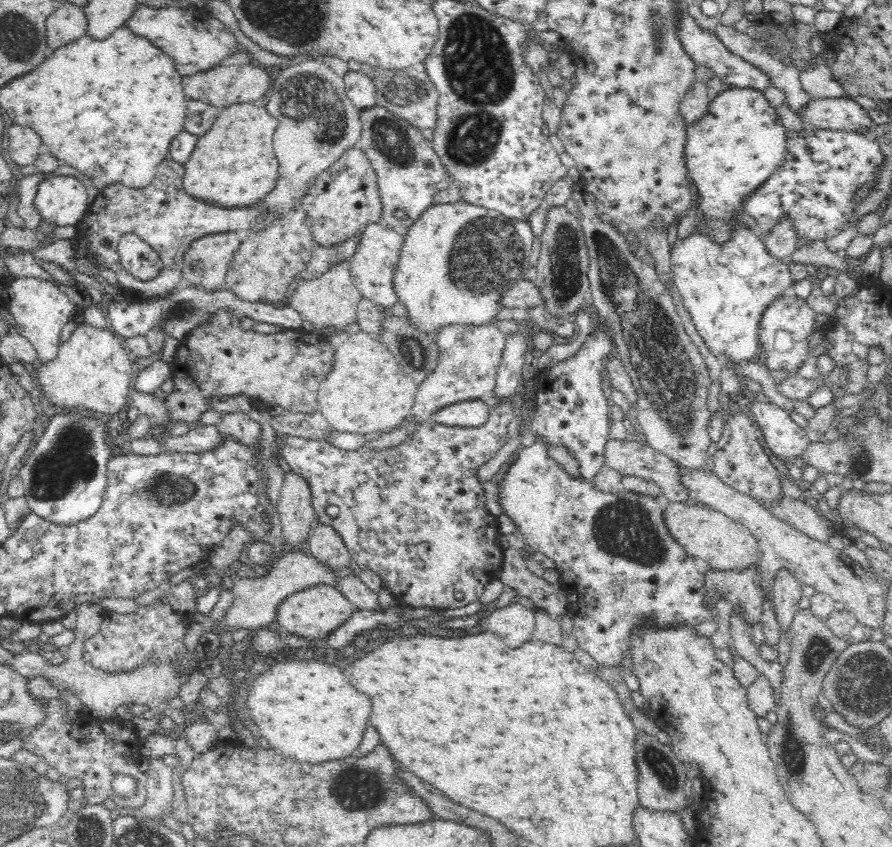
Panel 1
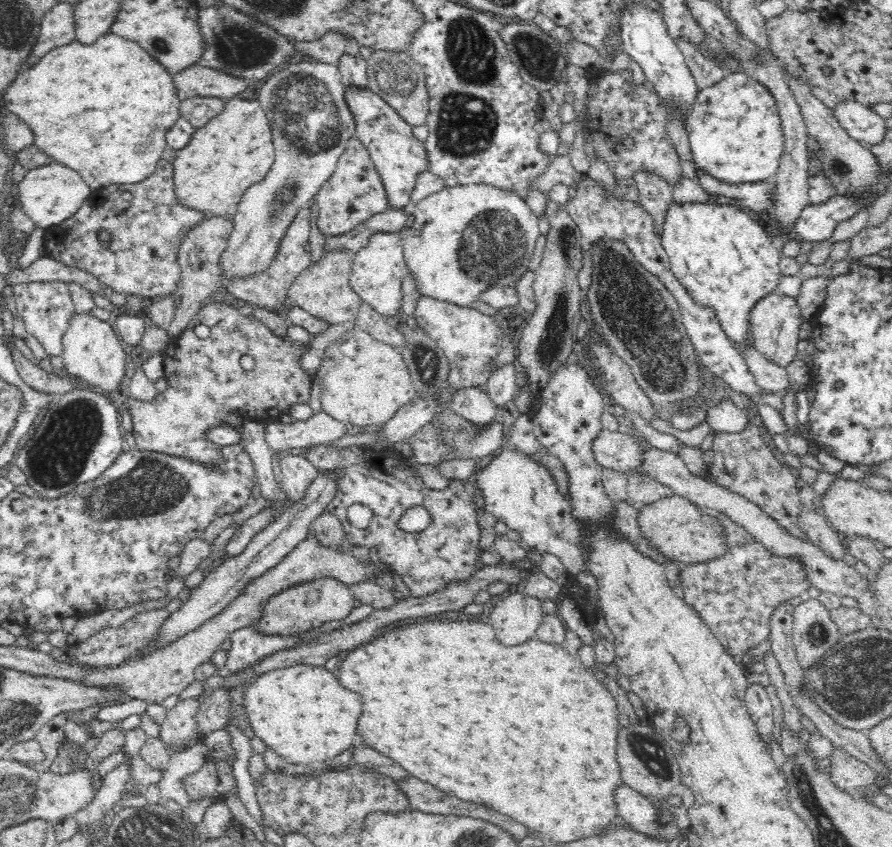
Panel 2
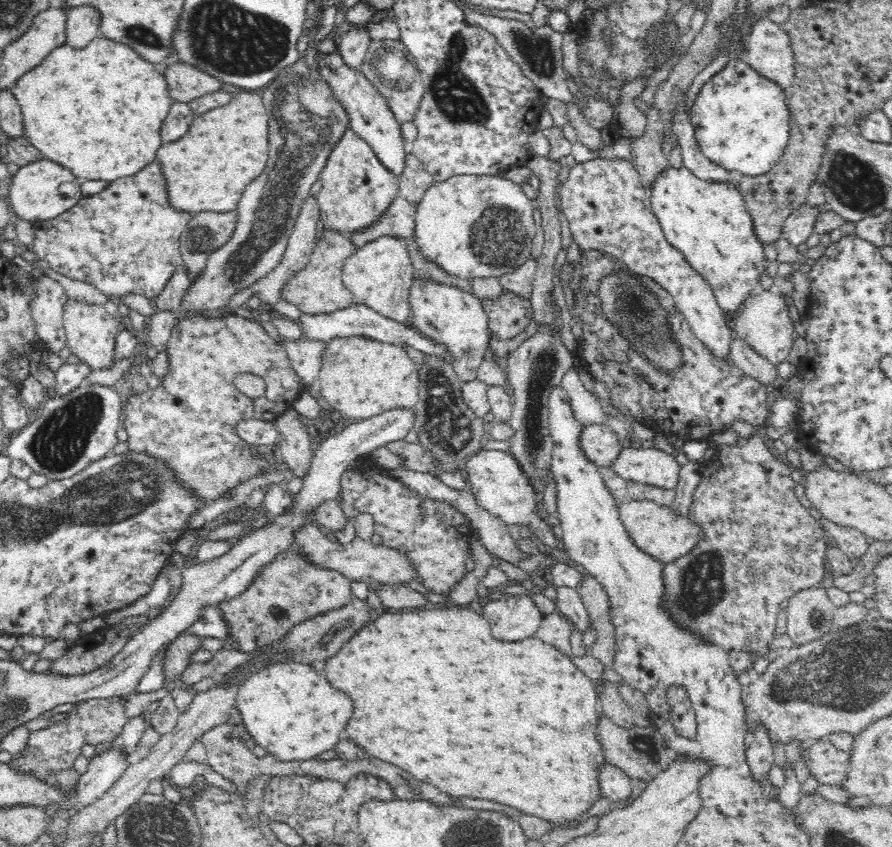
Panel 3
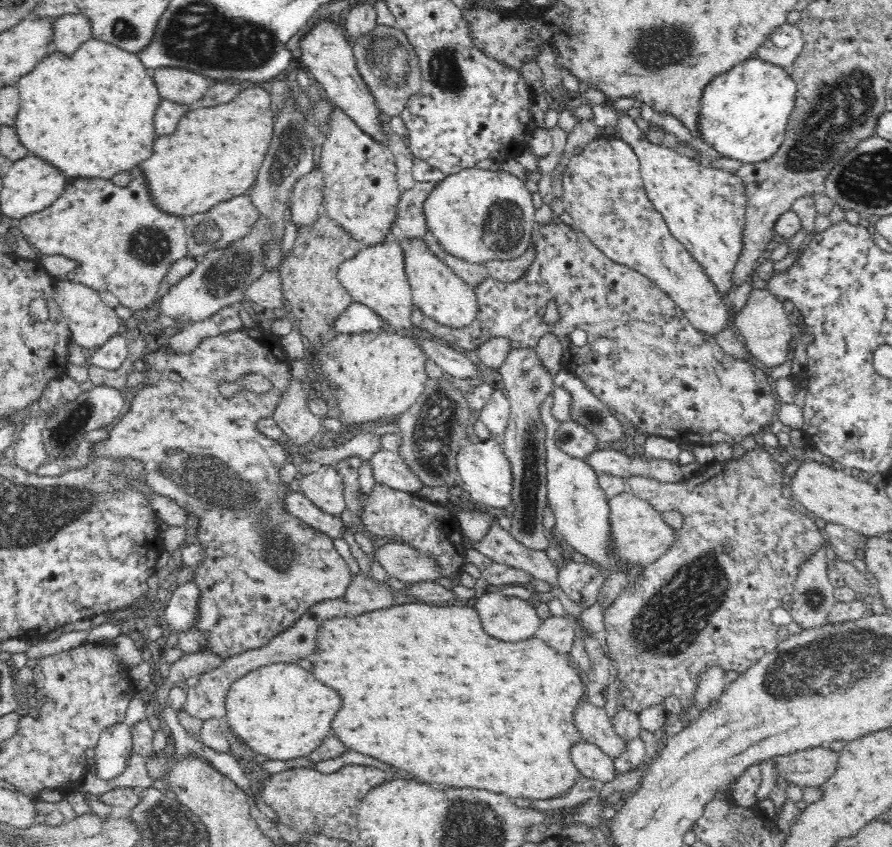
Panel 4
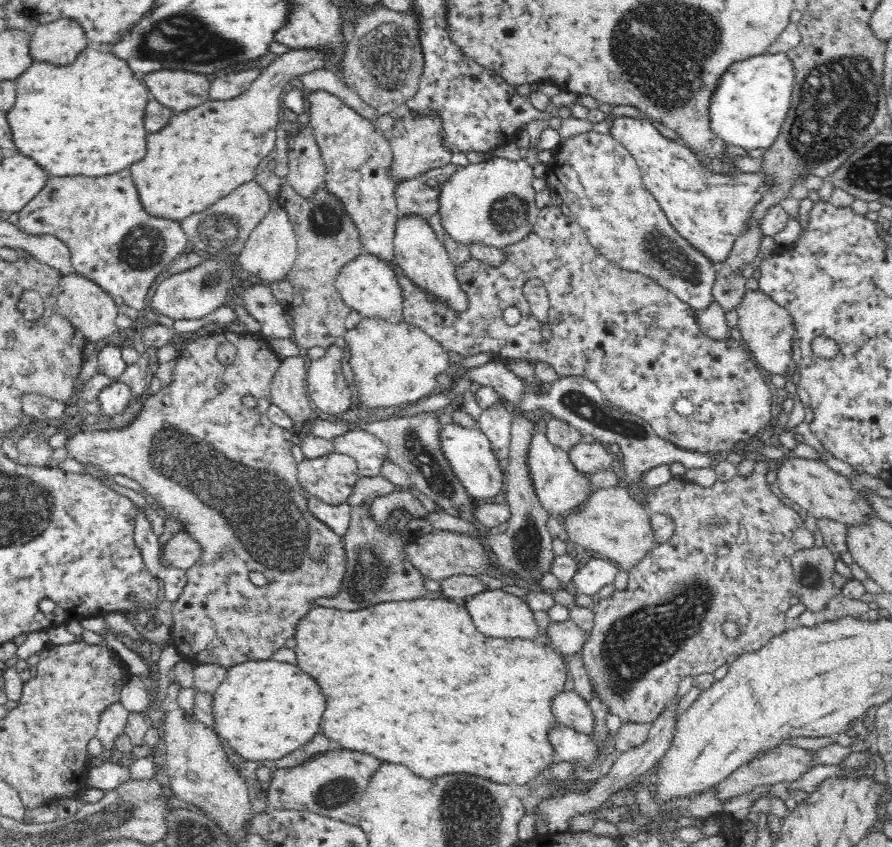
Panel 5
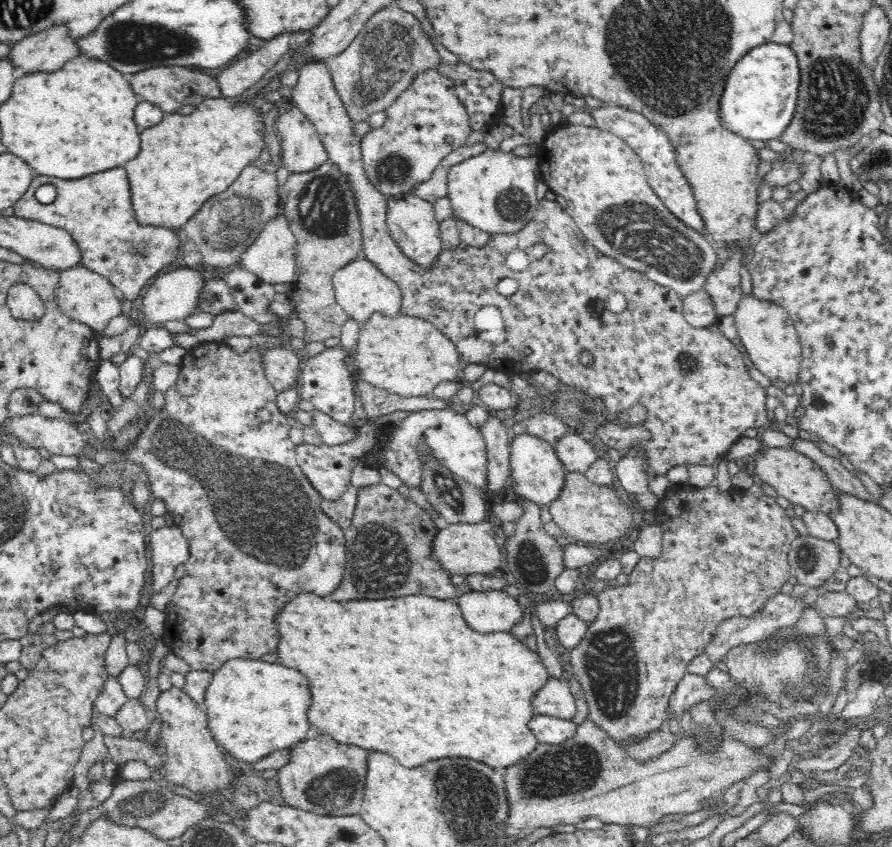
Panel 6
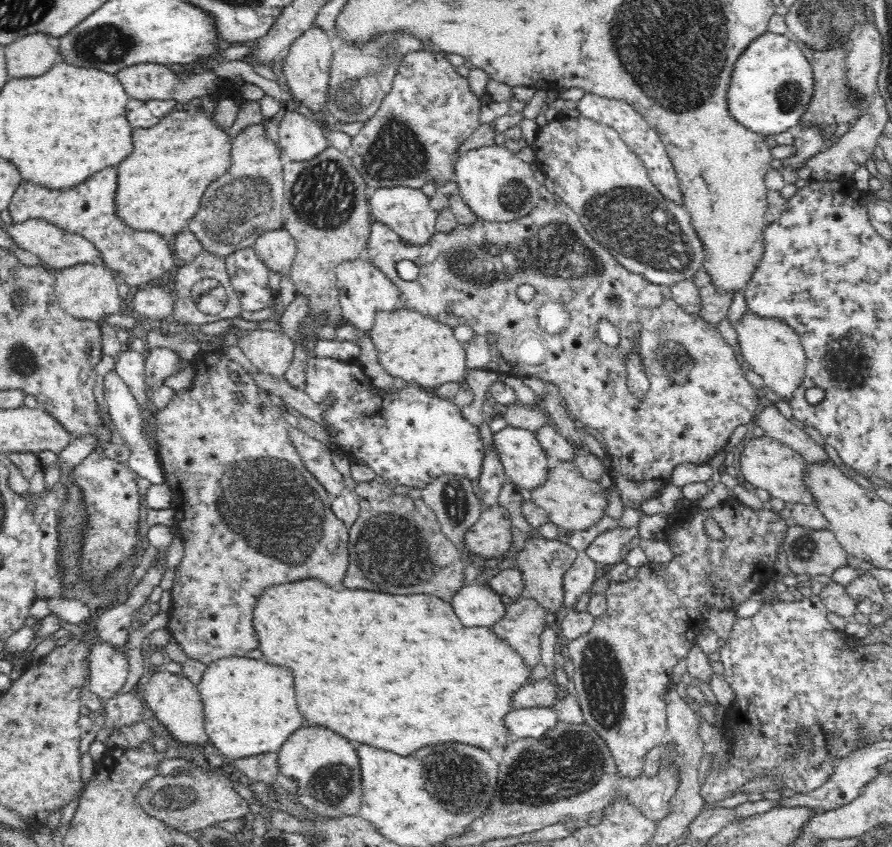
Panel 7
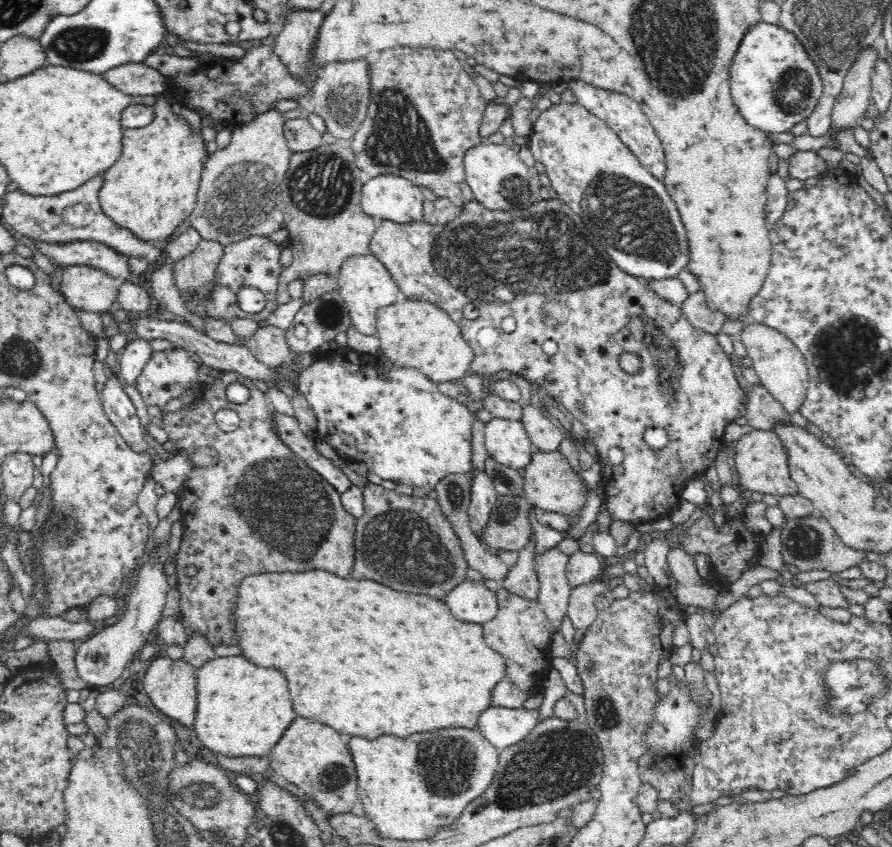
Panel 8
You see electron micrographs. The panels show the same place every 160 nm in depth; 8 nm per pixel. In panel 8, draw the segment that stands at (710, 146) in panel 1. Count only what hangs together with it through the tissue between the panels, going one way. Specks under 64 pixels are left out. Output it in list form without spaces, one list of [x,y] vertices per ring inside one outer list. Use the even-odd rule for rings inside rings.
[[[756,23],[742,39],[730,68],[730,92],[733,103],[744,120],[765,133],[788,132],[795,124],[806,120],[820,100],[823,83],[814,61],[792,31],[781,25]]]

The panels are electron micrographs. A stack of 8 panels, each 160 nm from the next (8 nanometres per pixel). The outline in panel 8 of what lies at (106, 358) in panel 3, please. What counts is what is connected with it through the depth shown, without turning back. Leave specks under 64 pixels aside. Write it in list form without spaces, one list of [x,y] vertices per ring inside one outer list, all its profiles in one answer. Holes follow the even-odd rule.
[[[88,265],[66,267],[59,282],[61,293],[74,310],[108,312],[114,308],[121,281]]]

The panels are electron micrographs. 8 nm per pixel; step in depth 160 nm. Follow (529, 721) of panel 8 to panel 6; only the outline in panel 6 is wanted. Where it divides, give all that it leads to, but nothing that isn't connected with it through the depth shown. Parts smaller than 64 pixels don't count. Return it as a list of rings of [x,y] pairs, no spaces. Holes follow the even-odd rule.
[[[534,715],[528,726],[540,743],[557,745],[575,735],[577,724],[552,716]]]

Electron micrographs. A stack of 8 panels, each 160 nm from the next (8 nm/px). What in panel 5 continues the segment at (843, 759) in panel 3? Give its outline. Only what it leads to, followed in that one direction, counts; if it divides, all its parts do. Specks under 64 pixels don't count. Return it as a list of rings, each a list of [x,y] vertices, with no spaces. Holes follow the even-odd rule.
[[[784,742],[779,744],[779,747],[776,747],[773,751],[761,757],[753,758],[749,763],[744,763],[740,768],[737,768],[722,784],[715,786],[718,791],[717,796],[728,801],[729,798],[736,795],[749,793],[757,786],[769,788],[779,782],[791,783],[802,778],[804,774],[810,772],[818,764],[819,762],[815,760],[815,751]]]

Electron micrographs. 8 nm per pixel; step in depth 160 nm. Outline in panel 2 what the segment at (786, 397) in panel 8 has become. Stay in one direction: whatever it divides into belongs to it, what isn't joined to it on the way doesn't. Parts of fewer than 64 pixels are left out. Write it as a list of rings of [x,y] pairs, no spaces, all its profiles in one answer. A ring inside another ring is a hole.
[[[779,292],[770,293],[752,307],[749,319],[750,343],[764,355],[766,360],[786,367],[796,359],[798,352],[796,345],[800,342],[798,330],[801,324],[806,322],[800,312],[797,297],[790,297]]]

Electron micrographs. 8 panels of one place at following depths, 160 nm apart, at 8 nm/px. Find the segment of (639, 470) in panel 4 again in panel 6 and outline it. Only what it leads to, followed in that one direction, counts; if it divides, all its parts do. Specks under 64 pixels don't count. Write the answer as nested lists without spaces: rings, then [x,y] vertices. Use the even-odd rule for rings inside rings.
[[[568,434],[554,445],[556,455],[568,473],[586,473],[599,460],[603,451],[595,443],[586,442],[578,435]]]

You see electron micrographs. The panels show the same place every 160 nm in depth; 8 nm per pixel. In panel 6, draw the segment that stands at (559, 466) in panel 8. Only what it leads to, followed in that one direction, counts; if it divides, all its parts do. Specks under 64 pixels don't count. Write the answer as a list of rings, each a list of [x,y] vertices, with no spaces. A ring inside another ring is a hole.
[[[572,472],[567,474],[566,486],[560,494],[560,498],[556,502],[552,502],[549,506],[549,511],[552,514],[553,520],[563,530],[563,535],[567,536],[574,543],[578,542],[586,546],[609,546],[613,542],[622,540],[623,538],[628,540],[632,532],[635,530],[634,524],[634,509],[631,504],[623,502],[624,496],[616,489],[600,486],[589,482],[585,478],[584,473]]]

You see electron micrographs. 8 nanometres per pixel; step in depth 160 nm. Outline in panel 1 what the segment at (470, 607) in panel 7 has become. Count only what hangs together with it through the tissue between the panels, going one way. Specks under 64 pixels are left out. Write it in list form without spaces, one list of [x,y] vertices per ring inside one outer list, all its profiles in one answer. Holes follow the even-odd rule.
[[[510,602],[485,615],[482,622],[508,646],[520,646],[520,642],[526,642],[534,630],[534,612],[528,606]]]

